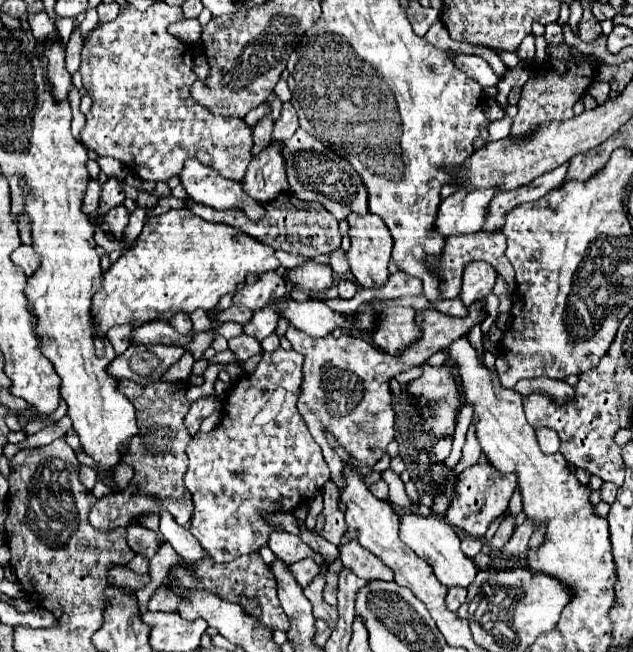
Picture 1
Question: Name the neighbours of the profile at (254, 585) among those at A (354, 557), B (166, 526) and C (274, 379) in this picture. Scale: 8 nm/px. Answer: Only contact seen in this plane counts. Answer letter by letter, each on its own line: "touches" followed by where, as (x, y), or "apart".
A: apart
B: touches (193, 560)
C: touches (231, 560)

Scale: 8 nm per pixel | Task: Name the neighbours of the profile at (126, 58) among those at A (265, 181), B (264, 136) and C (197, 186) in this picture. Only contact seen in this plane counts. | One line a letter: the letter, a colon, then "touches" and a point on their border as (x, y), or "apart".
A: touches (247, 168)
B: touches (252, 142)
C: touches (210, 168)

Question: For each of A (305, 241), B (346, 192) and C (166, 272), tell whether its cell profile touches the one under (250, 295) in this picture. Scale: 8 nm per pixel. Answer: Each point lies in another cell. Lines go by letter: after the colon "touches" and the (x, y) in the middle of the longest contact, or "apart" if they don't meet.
A: apart
B: apart
C: touches (267, 270)

